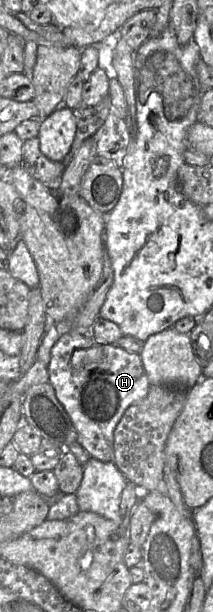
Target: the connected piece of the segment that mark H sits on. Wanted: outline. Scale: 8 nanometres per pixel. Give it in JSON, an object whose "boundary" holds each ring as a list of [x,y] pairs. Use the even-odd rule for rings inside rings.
{"boundary":[[[65,329],[51,349],[51,359],[48,362],[49,382],[55,390],[55,395],[69,415],[78,434],[78,442],[91,458],[102,462],[114,460],[114,430],[125,411],[133,404],[143,400],[151,386],[146,375],[140,353],[130,353],[114,344],[101,344],[90,333],[80,333],[77,330]],[[84,349],[87,354],[83,358],[84,366],[73,368],[70,364],[75,350]]]}

